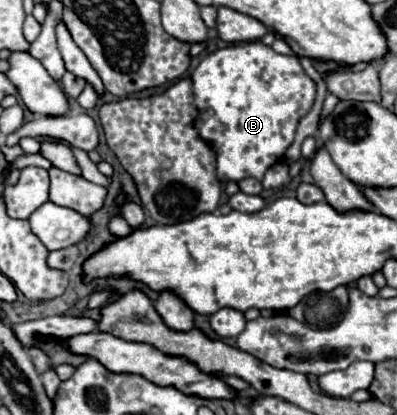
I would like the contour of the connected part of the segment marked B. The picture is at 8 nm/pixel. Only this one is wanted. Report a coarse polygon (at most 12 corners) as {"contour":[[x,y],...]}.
{"contour":[[261,41],[191,73],[219,181],[263,179],[315,101]]}

